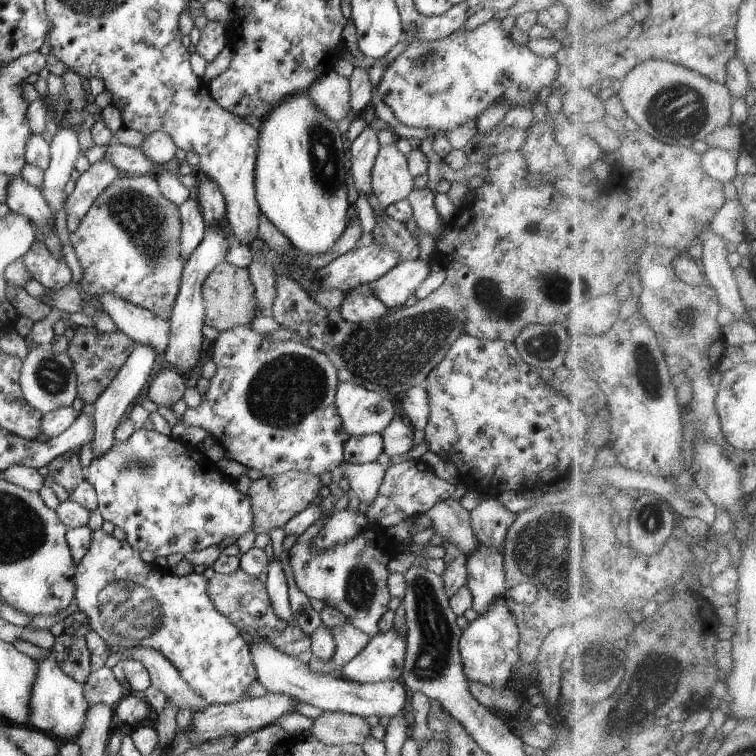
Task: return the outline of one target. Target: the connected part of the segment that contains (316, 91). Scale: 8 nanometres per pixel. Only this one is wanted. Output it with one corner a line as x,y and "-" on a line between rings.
336,71
320,75
307,90
315,105
334,122
350,112
350,83
346,77

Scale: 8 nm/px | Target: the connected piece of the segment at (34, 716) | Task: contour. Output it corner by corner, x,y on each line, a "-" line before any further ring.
52,651
43,652
41,662
37,663
37,678
31,690
30,726
60,740
75,740
84,728
86,713
90,707
91,704
86,700
83,685
60,670

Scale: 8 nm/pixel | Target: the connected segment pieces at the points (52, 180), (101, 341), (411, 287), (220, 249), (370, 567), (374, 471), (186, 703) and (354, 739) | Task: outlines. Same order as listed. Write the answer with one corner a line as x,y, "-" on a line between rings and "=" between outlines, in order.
58,126
50,145
51,161
44,171
43,183
39,187
44,195
54,220
58,211
65,206
68,194
66,184
70,182
77,158
83,154
79,143
78,128
=
78,326
72,340
69,341
66,354
72,359
76,377
77,394
86,403
94,403
104,392
117,372
123,367
126,359
135,349
136,342
122,331
100,333
94,327
=
419,258
400,261
370,284
373,294
387,309
404,305
428,276
431,268
428,264
428,261
421,261
=
213,225
207,227
202,242
194,249
194,252
187,258
183,273
179,293
172,307
172,314
169,318
169,343
168,348
163,352
166,362
182,370
190,372
202,358
202,328
205,324
205,300
203,299
203,282
205,278
218,266
224,262
226,252
230,246
227,244
227,226
=
326,516
317,518
286,552
294,580
301,592
310,599
322,600
325,606
339,610
347,615
350,624
373,637
378,634
379,620
389,610
387,603
391,598
387,587
387,578
391,574
387,564
394,557
394,545
387,527
369,524
352,540
317,551
313,547
313,540
324,528
325,522
=
343,461
339,465
344,468
343,477
348,480
350,491
356,494
355,496
359,498
360,502
371,505
377,496
378,488
387,467
378,461
362,464
=
107,646
103,650
107,651
108,656
120,652
123,662
130,659
144,665
149,672
151,684
164,692
167,700
175,706
176,710
190,707
195,713
208,706
207,701
181,677
176,667
156,649
143,646
=
321,711
312,719
308,734
325,745
361,745
368,735
370,726
365,718
338,711

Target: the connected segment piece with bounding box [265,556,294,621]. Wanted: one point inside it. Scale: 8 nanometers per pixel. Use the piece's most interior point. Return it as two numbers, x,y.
277,588

